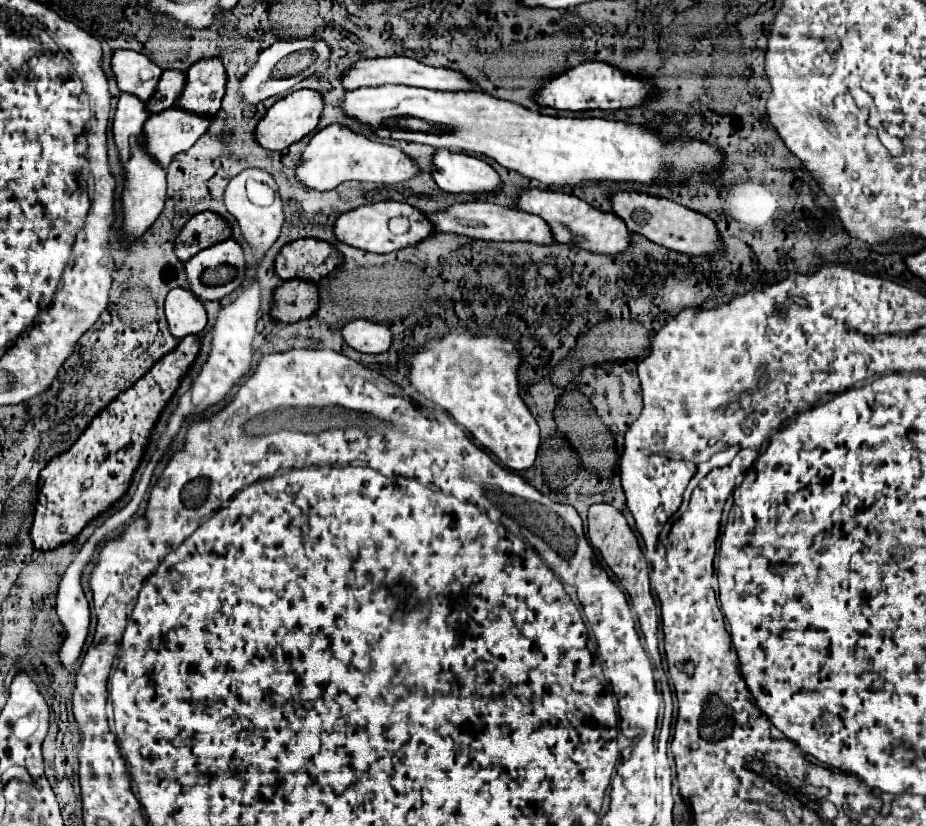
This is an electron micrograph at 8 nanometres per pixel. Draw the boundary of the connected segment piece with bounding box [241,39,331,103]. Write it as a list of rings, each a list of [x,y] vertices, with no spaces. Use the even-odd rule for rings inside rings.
[[[279,39],[279,41],[275,41],[271,47],[267,47],[261,55],[259,55],[259,59],[257,59],[257,63],[249,69],[249,73],[241,79],[241,93],[243,93],[243,97],[249,101],[249,103],[261,103],[261,101],[265,101],[267,97],[273,97],[273,95],[279,95],[279,93],[285,93],[285,91],[289,91],[295,83],[299,83],[301,79],[305,79],[305,77],[309,77],[309,75],[313,75],[325,61],[329,61],[329,51],[331,51],[331,47],[323,41],[323,39],[317,39],[317,41],[313,41],[313,39]],[[299,49],[315,49],[317,51],[317,61],[309,67],[309,69],[305,69],[303,73],[299,73],[299,75],[295,75],[295,77],[275,77],[273,75],[273,67],[283,59],[283,57],[287,57],[289,53],[293,53],[293,51],[299,51]]]

